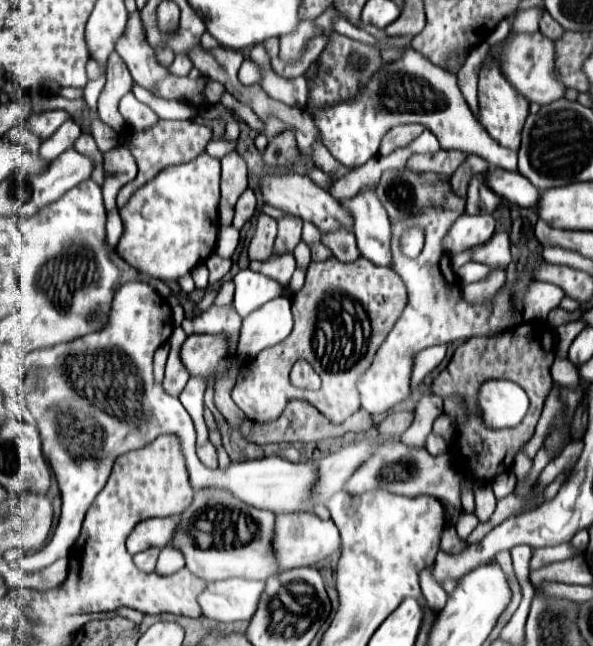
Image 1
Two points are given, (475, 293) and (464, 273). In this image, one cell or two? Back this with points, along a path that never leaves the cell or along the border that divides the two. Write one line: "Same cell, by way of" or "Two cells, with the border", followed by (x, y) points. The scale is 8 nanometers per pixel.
Two cells, with the border (461, 284), (476, 283), (476, 281), (484, 280), (486, 277), (488, 277), (488, 275), (491, 272), (494, 272), (496, 269)

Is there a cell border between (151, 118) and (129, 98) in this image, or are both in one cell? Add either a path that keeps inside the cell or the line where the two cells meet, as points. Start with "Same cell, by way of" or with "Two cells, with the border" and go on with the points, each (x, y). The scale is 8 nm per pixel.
Same cell, by way of (141, 108)

